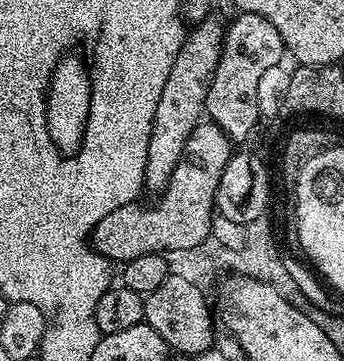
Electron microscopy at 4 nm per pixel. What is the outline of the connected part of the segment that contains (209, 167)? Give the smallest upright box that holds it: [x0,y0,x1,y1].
[92,120,232,264]

